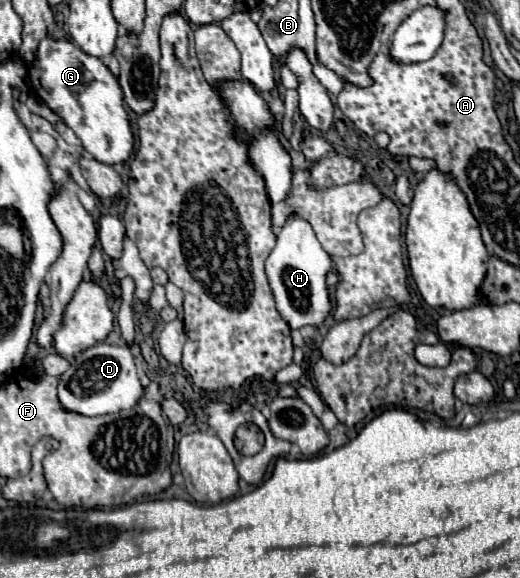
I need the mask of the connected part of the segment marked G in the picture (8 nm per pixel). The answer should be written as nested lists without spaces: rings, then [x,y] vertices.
[[[44,38],[38,44],[36,60],[28,66],[28,82],[34,94],[66,122],[82,142],[82,148],[98,162],[116,164],[130,158],[134,136],[124,108],[122,88],[100,58],[88,56],[70,40]]]

